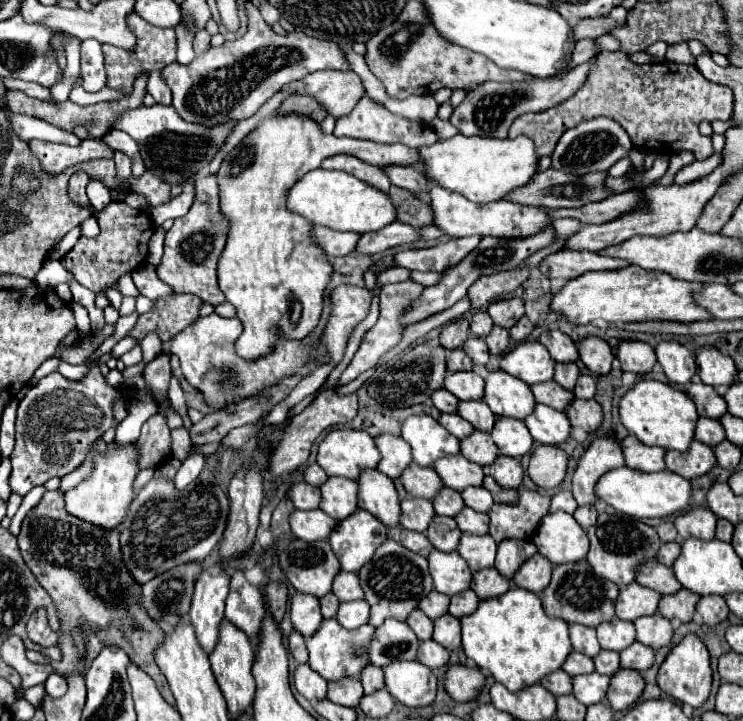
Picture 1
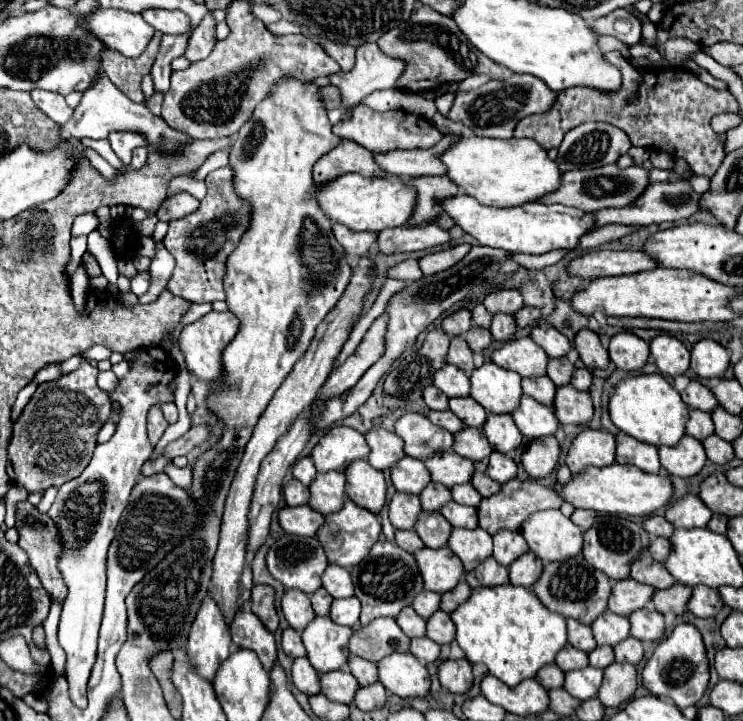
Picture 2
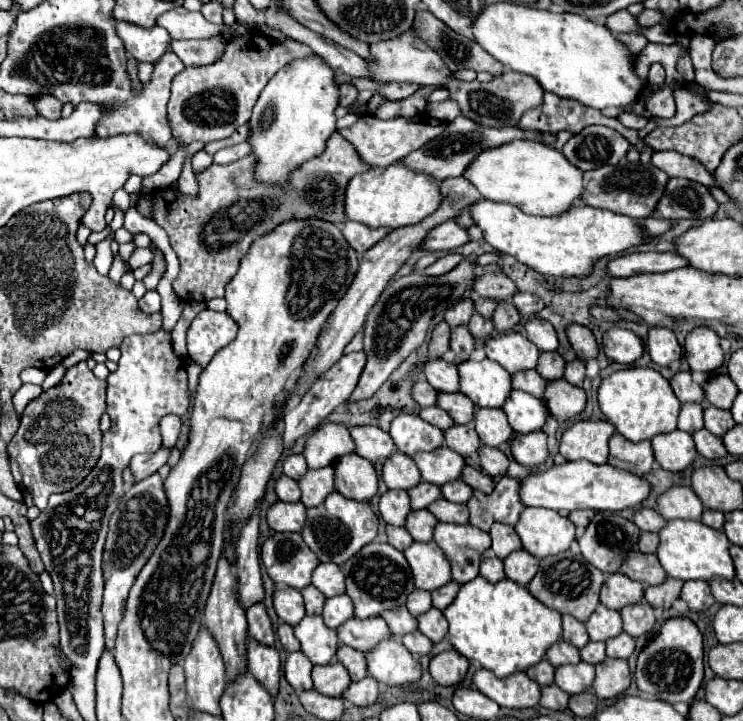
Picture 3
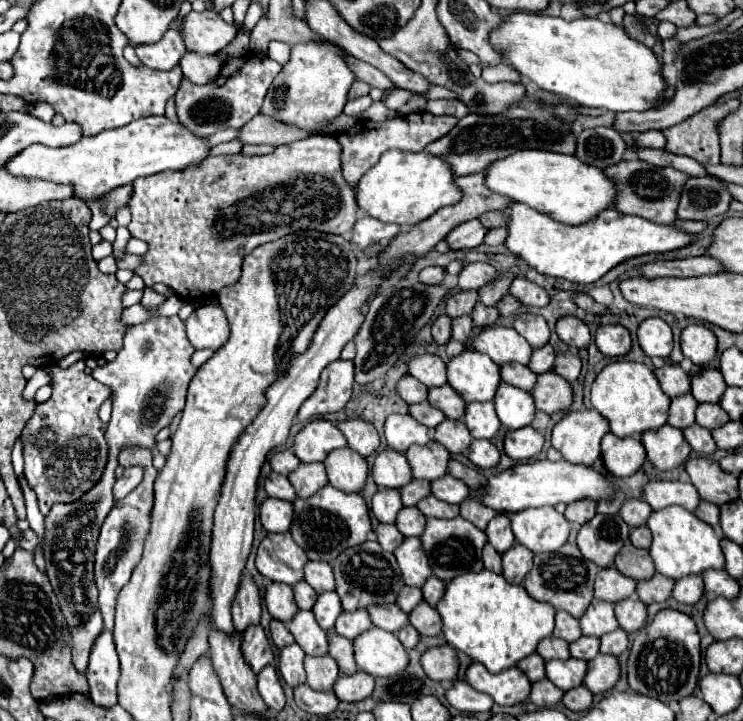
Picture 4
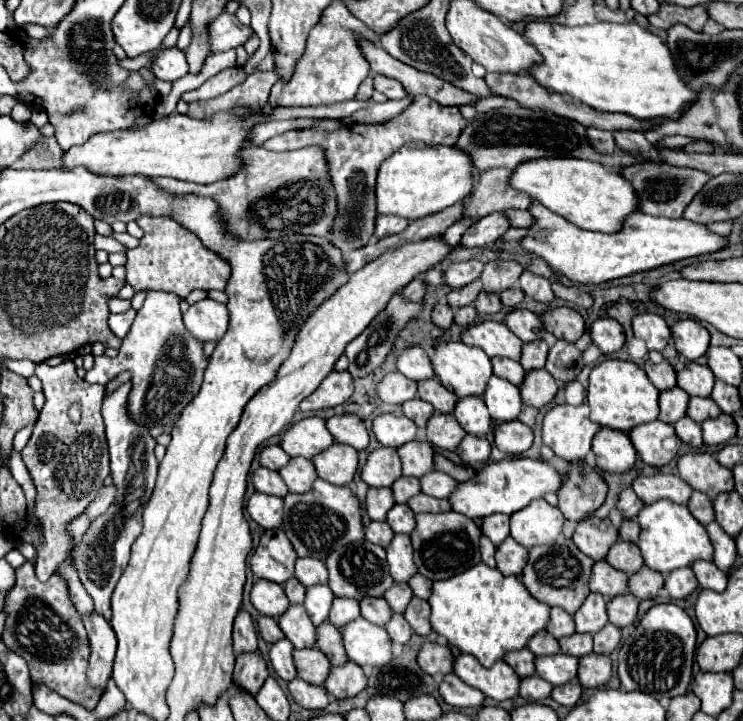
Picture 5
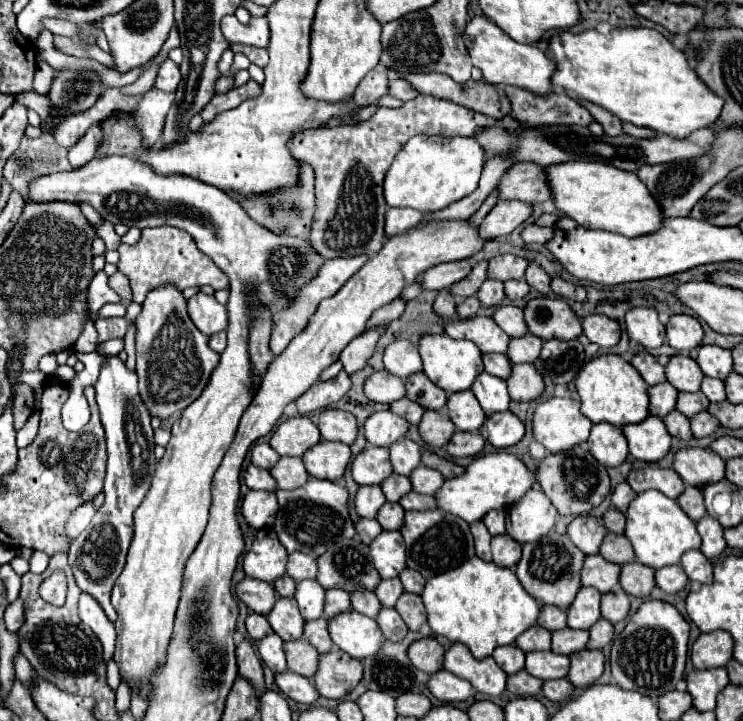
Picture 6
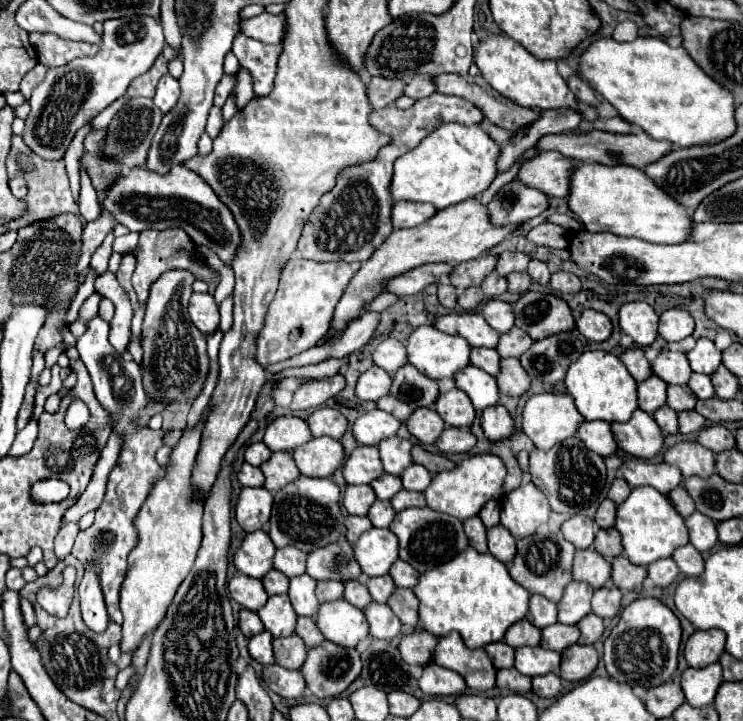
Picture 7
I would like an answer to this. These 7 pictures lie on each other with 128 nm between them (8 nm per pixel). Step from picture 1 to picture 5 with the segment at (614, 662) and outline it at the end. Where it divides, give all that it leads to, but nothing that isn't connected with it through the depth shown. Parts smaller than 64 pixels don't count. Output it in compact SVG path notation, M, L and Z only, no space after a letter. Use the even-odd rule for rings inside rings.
M572 634L566 638L560 638L560 652L568 656L586 656L592 652L592 634Z

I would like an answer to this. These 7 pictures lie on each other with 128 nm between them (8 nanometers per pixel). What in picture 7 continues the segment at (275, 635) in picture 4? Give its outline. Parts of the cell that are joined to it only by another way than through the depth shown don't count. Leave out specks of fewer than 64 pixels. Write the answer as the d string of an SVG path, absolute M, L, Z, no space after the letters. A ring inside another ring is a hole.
M240 610L238 628L242 630L242 634L244 634L246 638L250 638L250 636L254 636L254 634L258 634L258 632L264 630L258 614L256 614L256 612L250 612L250 610Z

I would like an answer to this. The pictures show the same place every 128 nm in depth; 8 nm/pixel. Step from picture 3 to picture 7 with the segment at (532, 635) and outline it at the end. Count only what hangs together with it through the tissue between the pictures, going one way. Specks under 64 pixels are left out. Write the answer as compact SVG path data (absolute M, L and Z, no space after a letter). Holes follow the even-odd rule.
M470 546L448 564L422 572L412 592L420 602L418 616L424 630L434 636L446 636L456 630L468 648L484 648L486 644L500 642L508 626L526 618L530 600L530 594L512 580L504 562L488 552L480 554Z

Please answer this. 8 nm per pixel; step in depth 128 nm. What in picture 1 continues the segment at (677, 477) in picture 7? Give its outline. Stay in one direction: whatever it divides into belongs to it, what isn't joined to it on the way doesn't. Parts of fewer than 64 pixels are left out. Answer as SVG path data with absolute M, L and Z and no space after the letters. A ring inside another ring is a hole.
M704 506L690 508L676 516L674 526L682 540L686 540L690 536L702 538L702 540L712 540L714 532L716 532L716 514Z

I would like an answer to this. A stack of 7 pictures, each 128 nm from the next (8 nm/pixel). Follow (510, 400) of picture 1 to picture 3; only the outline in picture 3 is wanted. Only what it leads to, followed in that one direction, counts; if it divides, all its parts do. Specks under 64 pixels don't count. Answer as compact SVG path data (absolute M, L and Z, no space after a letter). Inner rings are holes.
M488 358L480 362L460 362L458 376L460 392L468 396L478 408L500 408L512 390L510 374Z

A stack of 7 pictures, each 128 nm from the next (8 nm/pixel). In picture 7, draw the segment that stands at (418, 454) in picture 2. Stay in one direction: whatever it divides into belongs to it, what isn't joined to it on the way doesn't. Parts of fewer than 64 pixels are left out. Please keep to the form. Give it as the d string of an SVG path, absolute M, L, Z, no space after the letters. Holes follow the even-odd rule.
M372 410L362 414L354 426L352 426L352 434L356 438L358 444L366 444L366 446L376 446L380 440L396 436L398 428L400 428L400 420L396 420L392 414L382 412L382 410Z

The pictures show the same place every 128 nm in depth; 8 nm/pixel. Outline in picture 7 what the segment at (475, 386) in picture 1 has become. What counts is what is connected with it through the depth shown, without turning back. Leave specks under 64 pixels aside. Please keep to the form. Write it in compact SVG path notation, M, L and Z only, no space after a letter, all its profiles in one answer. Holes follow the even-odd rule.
M384 338L372 352L372 360L376 366L384 368L388 374L396 372L396 368L402 368L408 362L406 348L402 342L394 338Z

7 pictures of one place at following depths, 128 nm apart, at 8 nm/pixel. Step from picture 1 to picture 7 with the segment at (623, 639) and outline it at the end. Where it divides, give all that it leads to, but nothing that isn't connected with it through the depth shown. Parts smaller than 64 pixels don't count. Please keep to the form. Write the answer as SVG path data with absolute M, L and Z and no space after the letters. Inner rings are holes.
M572 580L572 584L564 588L564 596L558 602L558 622L560 624L578 624L588 612L592 612L590 608L592 594L594 594L592 586Z

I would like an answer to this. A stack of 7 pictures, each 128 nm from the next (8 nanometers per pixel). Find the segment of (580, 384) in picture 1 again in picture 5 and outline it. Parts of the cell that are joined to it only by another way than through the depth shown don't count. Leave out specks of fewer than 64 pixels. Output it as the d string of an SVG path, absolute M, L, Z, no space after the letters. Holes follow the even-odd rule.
M558 340L548 352L548 360L546 360L544 368L554 376L558 386L564 386L564 384L576 380L582 366L584 366L582 352L576 348L576 344Z

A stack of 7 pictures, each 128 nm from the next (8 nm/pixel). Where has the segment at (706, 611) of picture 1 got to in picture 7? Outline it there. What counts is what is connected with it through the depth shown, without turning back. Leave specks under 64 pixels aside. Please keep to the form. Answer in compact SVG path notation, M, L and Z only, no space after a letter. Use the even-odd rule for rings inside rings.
M664 558L664 560L656 560L656 562L648 564L646 572L648 572L648 578L654 582L654 586L664 588L674 582L674 578L678 576L680 570L672 558Z

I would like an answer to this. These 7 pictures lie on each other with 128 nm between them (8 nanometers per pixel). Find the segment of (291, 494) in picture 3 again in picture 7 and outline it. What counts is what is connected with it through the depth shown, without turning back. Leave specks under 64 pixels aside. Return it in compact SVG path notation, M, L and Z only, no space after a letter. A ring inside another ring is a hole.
M244 462L242 468L240 468L240 472L238 472L238 482L240 482L242 486L262 486L262 484L264 484L262 470Z

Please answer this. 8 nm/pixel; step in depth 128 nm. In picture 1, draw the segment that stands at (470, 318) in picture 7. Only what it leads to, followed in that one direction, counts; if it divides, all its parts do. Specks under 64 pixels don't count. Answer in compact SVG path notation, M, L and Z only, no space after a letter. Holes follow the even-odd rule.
M520 342L514 350L502 356L500 368L528 386L554 378L554 360L540 342Z

